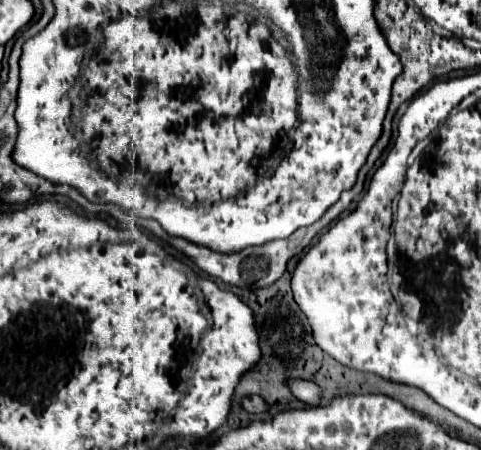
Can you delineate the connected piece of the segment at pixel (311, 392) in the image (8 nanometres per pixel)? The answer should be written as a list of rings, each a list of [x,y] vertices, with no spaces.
[[[289,379],[289,389],[297,399],[301,399],[301,401],[305,401],[309,405],[317,405],[317,399],[321,397],[321,389],[311,381]]]

